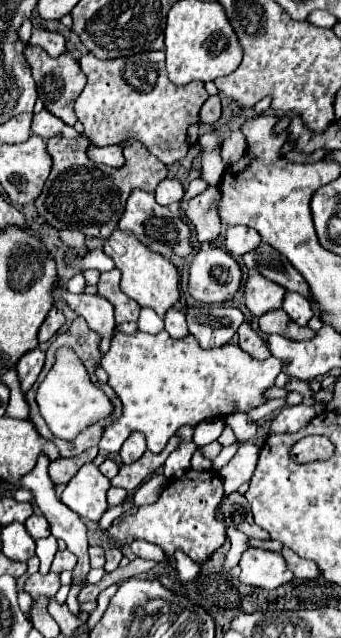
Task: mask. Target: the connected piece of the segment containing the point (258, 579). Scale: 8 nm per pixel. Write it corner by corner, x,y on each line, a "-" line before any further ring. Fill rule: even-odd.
248,548
240,560
240,582
264,590
274,590
292,580
292,572
278,552

